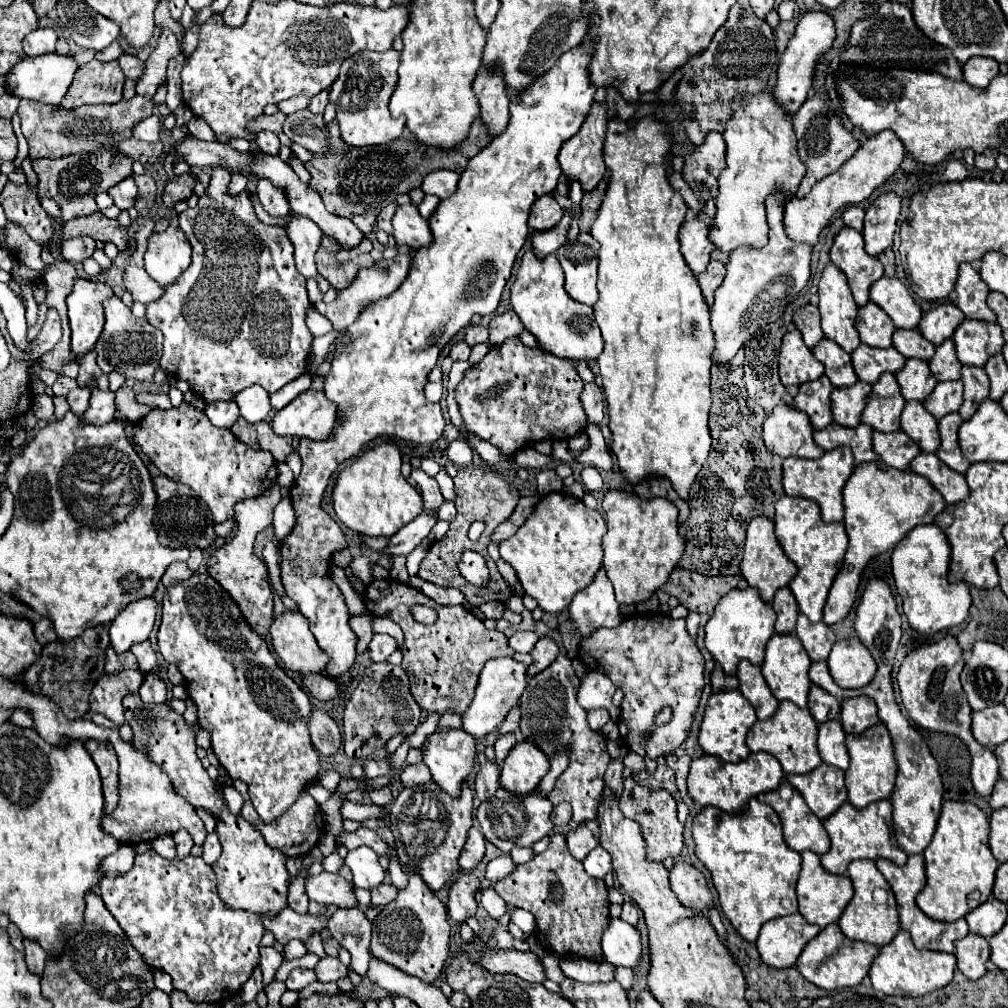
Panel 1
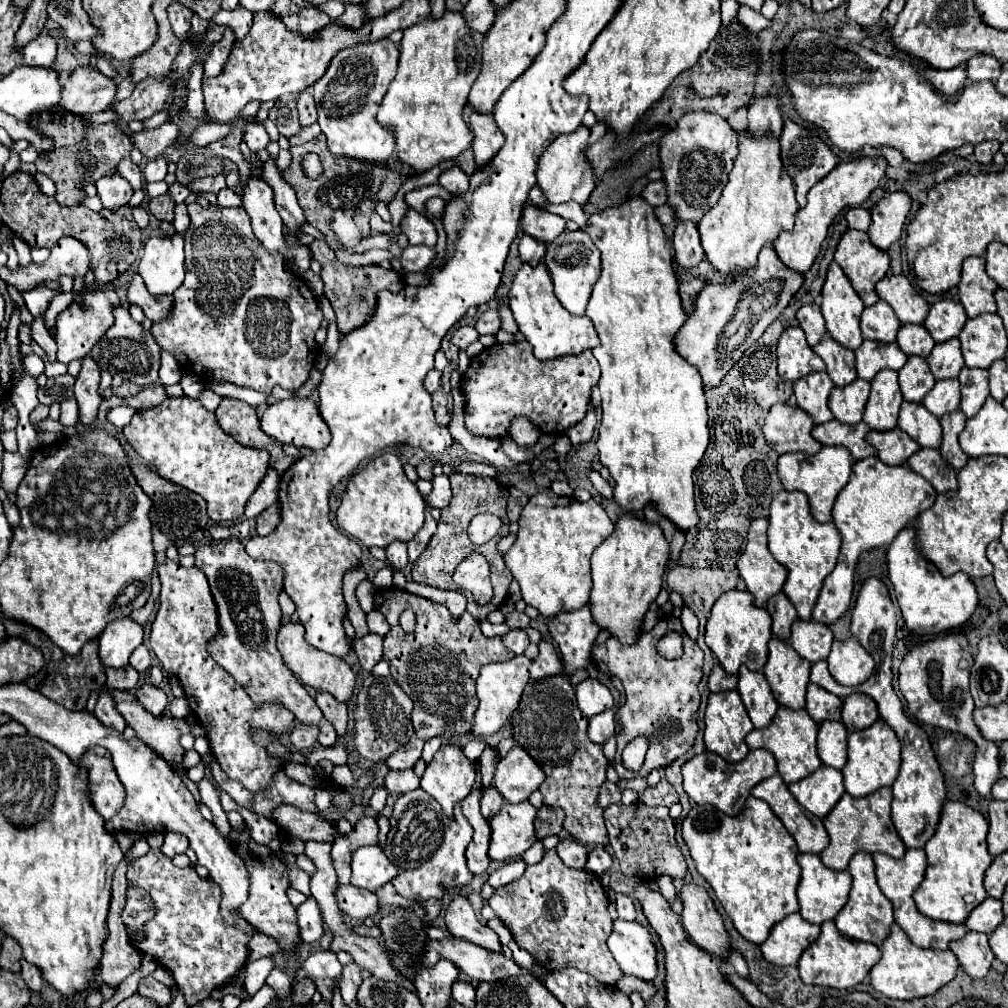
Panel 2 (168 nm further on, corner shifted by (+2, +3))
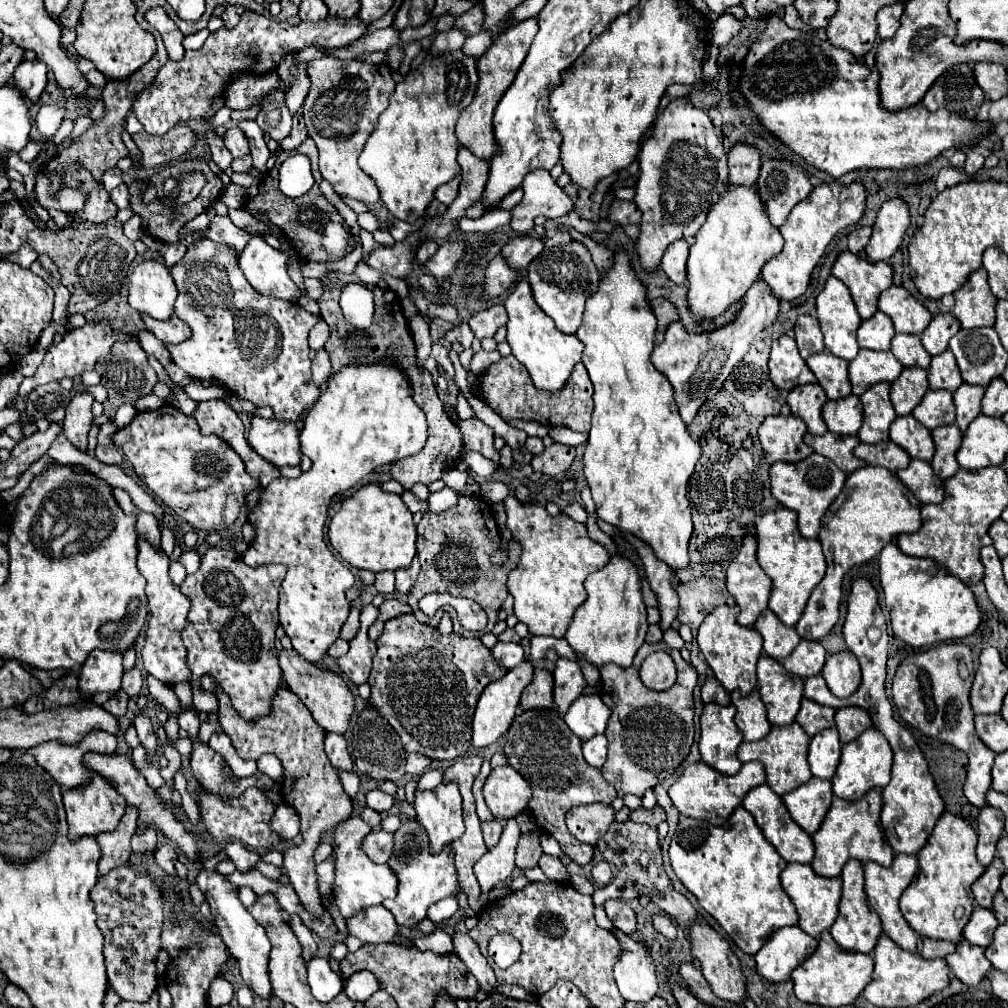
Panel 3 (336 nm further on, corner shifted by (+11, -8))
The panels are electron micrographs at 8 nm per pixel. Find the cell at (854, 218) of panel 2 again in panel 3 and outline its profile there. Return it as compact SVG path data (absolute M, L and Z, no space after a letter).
M859 227L849 233L849 251L861 253L871 239L871 227Z

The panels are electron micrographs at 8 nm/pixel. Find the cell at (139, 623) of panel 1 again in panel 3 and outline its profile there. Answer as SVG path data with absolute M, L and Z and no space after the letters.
M93 651L79 675L79 693L83 697L93 697L103 691L117 691L121 687L123 655L113 655L109 651Z

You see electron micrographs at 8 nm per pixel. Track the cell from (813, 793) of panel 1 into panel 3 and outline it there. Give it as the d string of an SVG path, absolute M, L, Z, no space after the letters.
M817 777L809 779L805 785L797 787L795 791L789 791L783 797L793 821L809 835L813 835L823 823L825 813L831 807L831 799L831 781L823 781Z

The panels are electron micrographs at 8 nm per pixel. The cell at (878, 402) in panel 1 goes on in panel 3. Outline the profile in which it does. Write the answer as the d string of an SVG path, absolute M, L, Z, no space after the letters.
M877 383L859 397L863 403L863 427L857 435L861 443L881 443L889 439L889 425L897 417L889 389L889 383Z

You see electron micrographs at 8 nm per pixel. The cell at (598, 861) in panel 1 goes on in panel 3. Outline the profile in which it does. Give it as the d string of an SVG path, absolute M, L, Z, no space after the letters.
M607 861L597 863L597 865L593 867L593 879L595 879L595 883L597 883L599 887L611 883L611 879L613 879L613 867L611 867Z

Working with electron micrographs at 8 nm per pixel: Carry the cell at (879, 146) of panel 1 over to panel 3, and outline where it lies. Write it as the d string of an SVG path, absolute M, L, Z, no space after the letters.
M825 183L815 187L807 199L803 199L797 207L793 207L789 219L781 225L779 231L785 239L783 251L777 257L773 257L769 263L765 263L759 275L761 281L769 285L771 293L779 301L793 301L801 297L807 291L811 273L819 263L819 259L823 257L827 245L833 241L833 237L839 231L857 225L859 219L863 217L863 211L865 211L865 189L861 183L845 185L839 195L833 195L829 185Z

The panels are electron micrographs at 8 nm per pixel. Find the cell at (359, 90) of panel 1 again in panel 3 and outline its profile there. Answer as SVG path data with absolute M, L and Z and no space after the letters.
M323 57L307 63L307 75L311 89L301 113L309 137L319 147L319 171L323 179L327 179L341 197L353 197L365 205L377 203L379 191L373 179L357 167L357 157L373 133L379 115L389 107L389 97L395 91L389 67L383 63L373 65Z

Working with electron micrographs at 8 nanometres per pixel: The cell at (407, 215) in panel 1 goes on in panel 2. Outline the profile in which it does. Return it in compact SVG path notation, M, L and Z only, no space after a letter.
M408 208L408 212L404 214L402 222L400 222L400 228L402 232L408 236L410 244L424 244L424 246L436 246L436 240L438 240L438 234L434 232L434 224L418 214L416 210Z

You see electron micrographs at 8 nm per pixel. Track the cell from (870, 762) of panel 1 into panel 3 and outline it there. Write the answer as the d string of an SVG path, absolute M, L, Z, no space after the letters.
M875 727L863 731L855 741L843 745L841 761L833 777L833 793L841 799L857 799L865 795L871 787L885 787L891 781L891 763L893 763L893 751L881 731Z

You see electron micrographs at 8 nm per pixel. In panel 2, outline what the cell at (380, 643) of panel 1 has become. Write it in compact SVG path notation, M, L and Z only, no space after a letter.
M368 634L364 638L354 640L354 652L364 670L370 672L376 666L376 662L382 658L382 642L384 642L384 636L378 636L378 634Z

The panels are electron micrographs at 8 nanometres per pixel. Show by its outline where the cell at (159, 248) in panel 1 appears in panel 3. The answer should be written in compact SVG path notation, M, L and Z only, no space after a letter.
M141 261L129 279L129 305L153 319L169 319L177 299L177 287L165 263Z

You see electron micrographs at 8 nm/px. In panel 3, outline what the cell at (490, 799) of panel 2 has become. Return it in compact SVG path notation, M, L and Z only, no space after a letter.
M495 819L491 823L483 823L483 837L485 837L485 845L491 849L499 843L499 837L501 837L501 831L503 831L503 825Z

